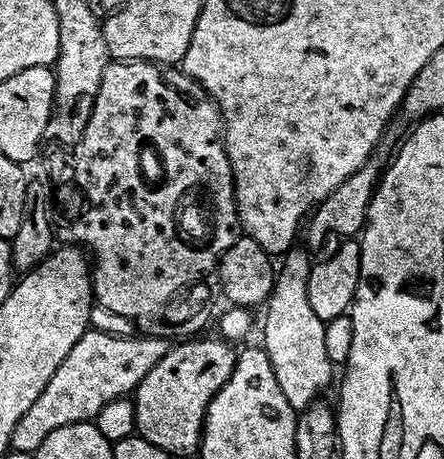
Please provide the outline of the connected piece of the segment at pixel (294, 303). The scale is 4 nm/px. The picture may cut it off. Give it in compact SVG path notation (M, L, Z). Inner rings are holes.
M291 248L281 255L274 287L264 303L266 323L262 326L260 345L272 364L272 372L276 372L280 392L284 392L288 404L292 404L296 412L301 412L310 403L323 397L322 389L329 384L334 370L336 374L336 366L324 348L326 323L320 320L320 316L316 316L316 312L312 312L312 304L308 300L308 276L312 258L298 249Z

